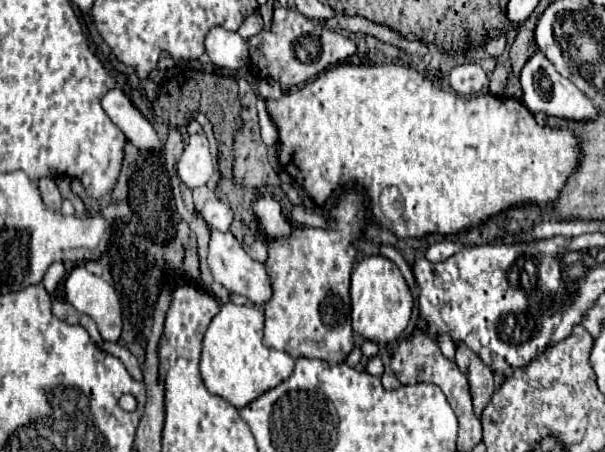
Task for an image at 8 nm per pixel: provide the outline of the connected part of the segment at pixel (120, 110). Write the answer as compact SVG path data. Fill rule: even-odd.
M109 90L101 98L101 108L139 150L161 150L161 140L155 128L137 108L133 108L121 90Z

